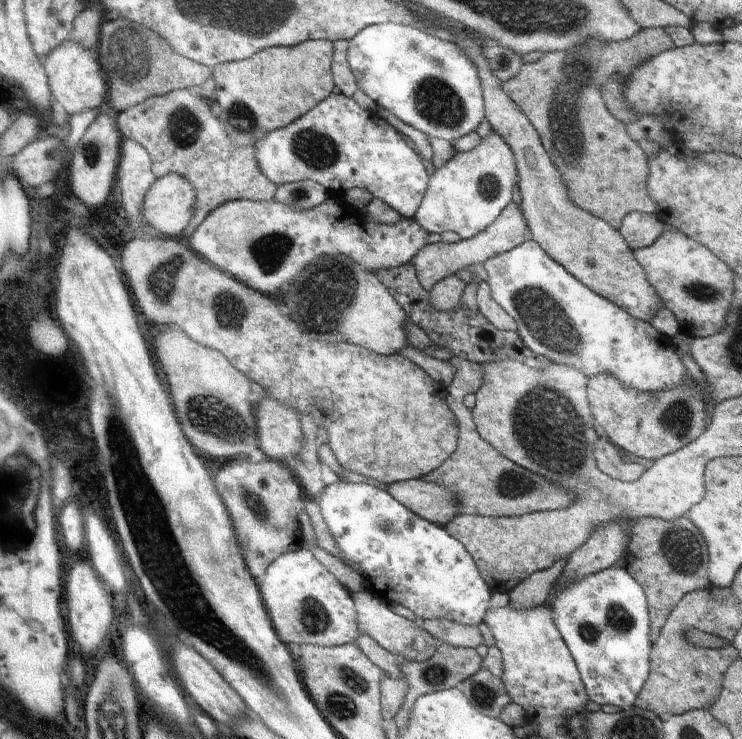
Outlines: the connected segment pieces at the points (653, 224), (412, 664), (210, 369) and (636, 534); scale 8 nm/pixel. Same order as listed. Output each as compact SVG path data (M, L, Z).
M633 212L622 219L617 231L634 250L654 244L665 230L664 223L655 214Z
M438 640L436 652L425 661L406 661L398 659L396 664L398 670L402 673L402 677L407 681L408 696L414 704L421 696L432 694L441 690L456 687L459 682L471 677L478 669L482 668L482 657L471 648L453 647L448 643L442 643Z
M172 328L156 338L156 356L164 366L182 432L198 450L228 460L236 456L246 456L255 463L269 459L258 444L256 420L248 400L252 392L250 382L221 352L210 350Z
M644 517L633 522L624 567L645 592L652 640L659 637L661 628L684 595L711 584L707 573L708 561L704 535L688 517L673 521Z

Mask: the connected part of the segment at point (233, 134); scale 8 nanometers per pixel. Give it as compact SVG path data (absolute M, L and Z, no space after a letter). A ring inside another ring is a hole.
M310 39L293 47L259 50L246 60L228 61L212 68L216 102L220 104L228 136L238 146L251 146L267 133L299 119L332 94L333 41Z

